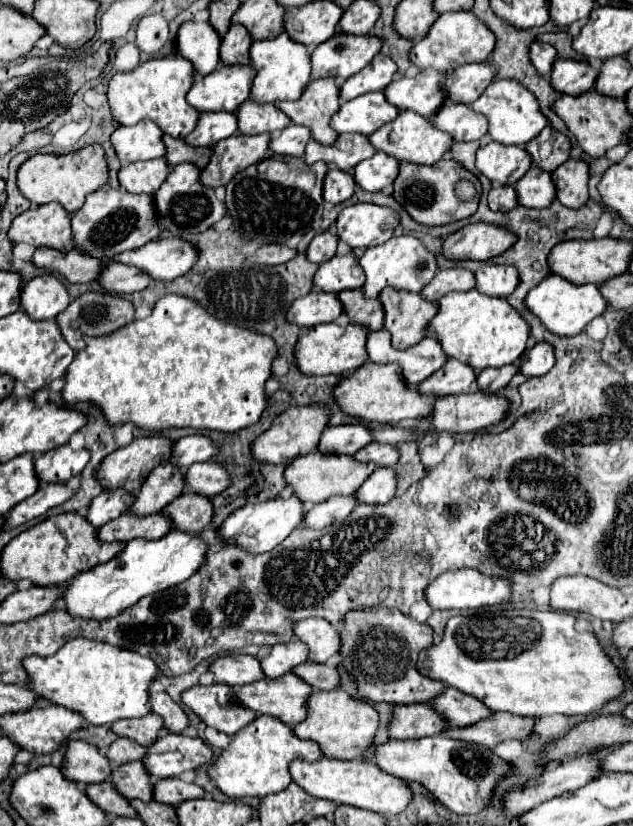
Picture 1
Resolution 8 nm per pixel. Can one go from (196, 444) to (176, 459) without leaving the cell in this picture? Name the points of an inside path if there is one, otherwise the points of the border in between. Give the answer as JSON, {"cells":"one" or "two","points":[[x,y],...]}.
{"cells":"one","points":[[179,450]]}

